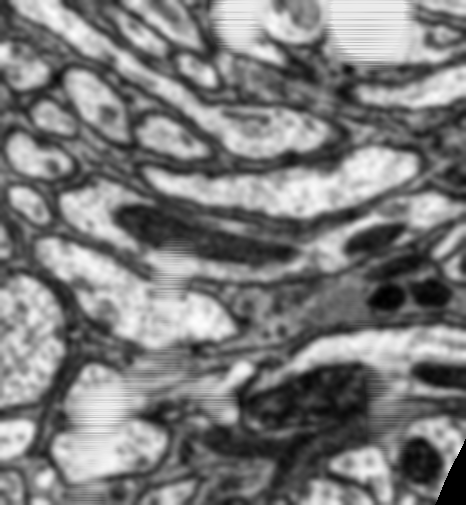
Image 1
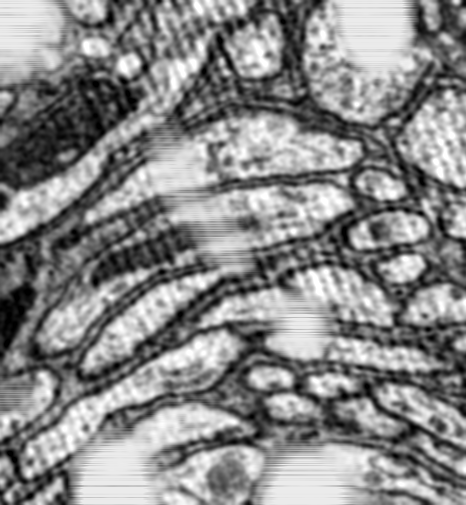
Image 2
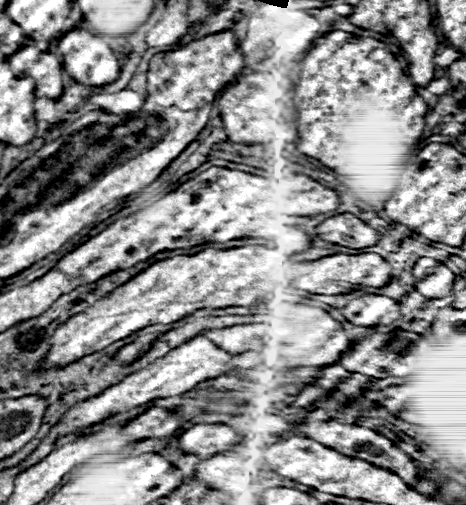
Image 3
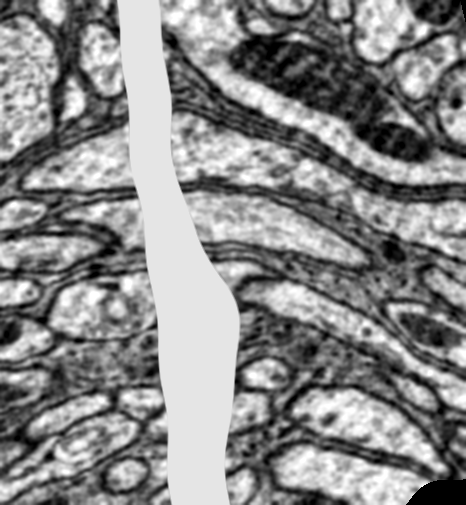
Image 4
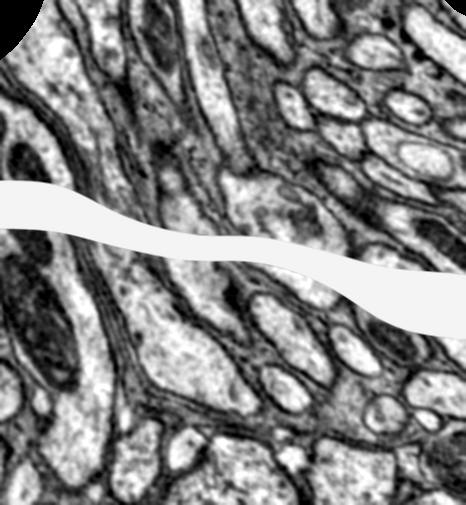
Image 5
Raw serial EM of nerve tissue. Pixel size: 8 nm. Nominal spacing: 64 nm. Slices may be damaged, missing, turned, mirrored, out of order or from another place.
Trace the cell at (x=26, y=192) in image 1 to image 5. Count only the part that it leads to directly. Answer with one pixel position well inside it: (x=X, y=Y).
(x=287, y=390)

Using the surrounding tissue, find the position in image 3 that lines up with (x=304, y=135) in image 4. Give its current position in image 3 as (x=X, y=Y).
(x=104, y=211)

